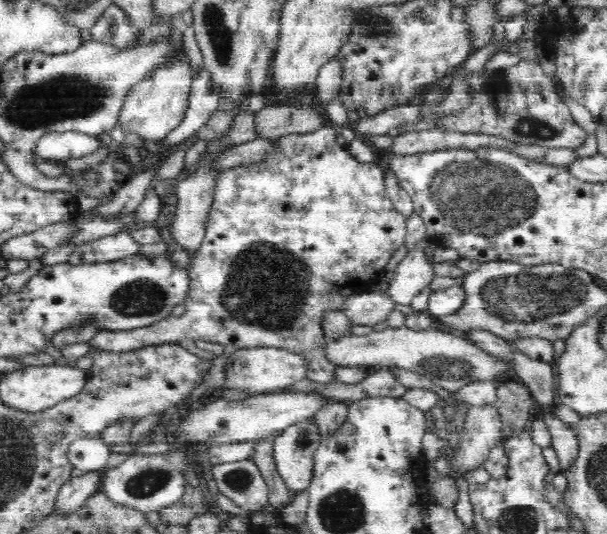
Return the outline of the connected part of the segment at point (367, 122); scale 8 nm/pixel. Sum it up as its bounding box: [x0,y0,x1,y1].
[352,103,419,139]

